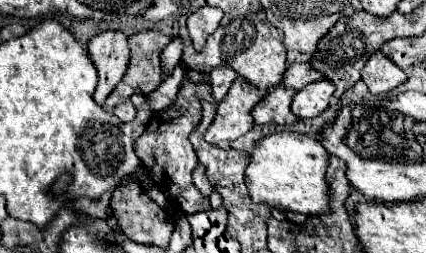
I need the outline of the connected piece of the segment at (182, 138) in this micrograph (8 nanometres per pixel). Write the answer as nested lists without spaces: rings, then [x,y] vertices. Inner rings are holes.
[[[207,73],[203,75],[203,83],[189,83],[183,81],[173,105],[165,111],[155,111],[151,115],[149,125],[145,127],[143,135],[135,141],[135,153],[141,159],[141,163],[145,165],[145,169],[151,173],[151,179],[155,183],[161,183],[165,187],[165,193],[185,211],[185,213],[197,213],[197,211],[205,211],[211,209],[209,207],[209,199],[205,199],[199,189],[193,183],[193,171],[199,165],[199,159],[195,157],[195,149],[189,143],[189,135],[191,131],[199,125],[201,121],[201,103],[199,99],[209,99],[211,103],[217,105],[217,99],[211,93],[211,81]]]

